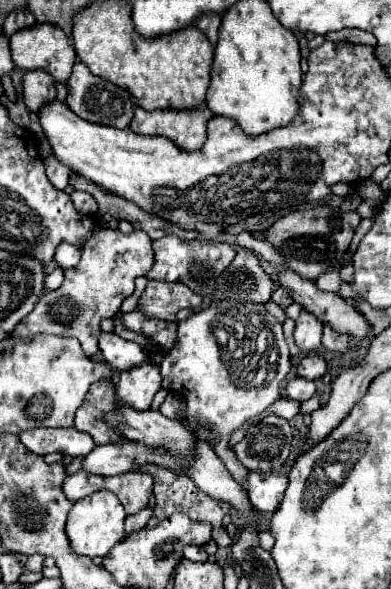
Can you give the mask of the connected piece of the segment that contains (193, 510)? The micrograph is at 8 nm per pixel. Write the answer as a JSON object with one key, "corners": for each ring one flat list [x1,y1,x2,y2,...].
{"corners":[[143,464,143,466,139,466,137,470,151,474,153,480,155,480,155,492,153,492,153,495,156,500,156,506,153,516,151,516,151,520,149,520,149,524,147,524,149,528,159,526,159,524,161,524,167,516,171,516,173,512,185,512,191,520,209,522,209,524,213,526,213,540,215,540,219,546,225,548,225,546,231,546,231,544,233,544,231,536,225,532,225,528,223,528,223,524,221,524,223,516,229,512,229,506,227,506,227,504,203,496,203,492,199,492,199,488,195,488,195,484,193,484,187,476,175,474,175,472,169,470,169,468,161,468,161,466,157,466,157,464]]}

